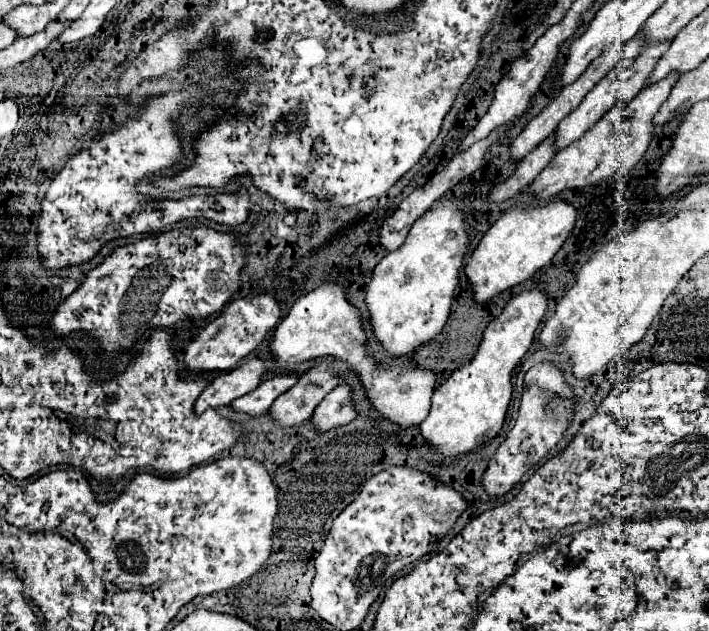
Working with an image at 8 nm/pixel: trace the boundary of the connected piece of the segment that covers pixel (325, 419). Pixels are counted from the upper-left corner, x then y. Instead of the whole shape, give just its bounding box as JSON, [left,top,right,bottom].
[312,385,354,433]

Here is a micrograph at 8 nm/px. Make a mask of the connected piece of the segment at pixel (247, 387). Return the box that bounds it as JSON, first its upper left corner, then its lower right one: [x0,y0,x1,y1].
[194,359,264,413]

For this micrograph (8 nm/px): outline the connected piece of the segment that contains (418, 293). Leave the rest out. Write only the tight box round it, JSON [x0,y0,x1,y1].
[364,197,468,357]

